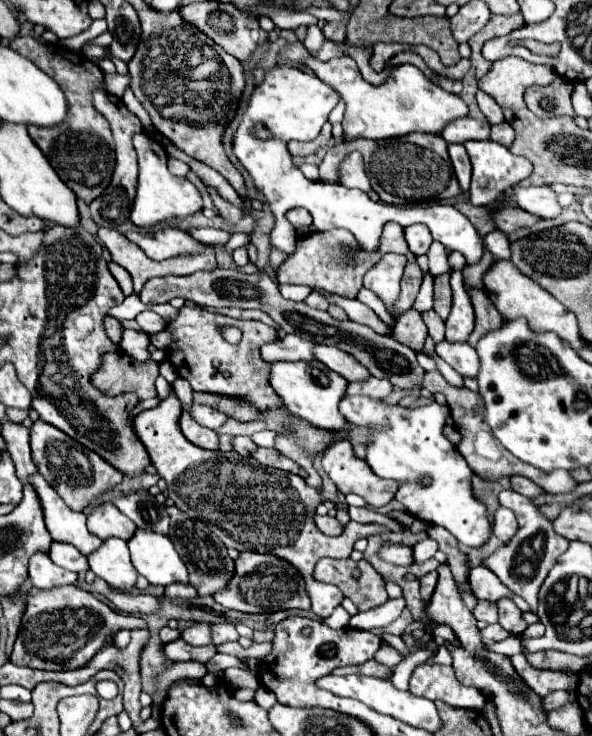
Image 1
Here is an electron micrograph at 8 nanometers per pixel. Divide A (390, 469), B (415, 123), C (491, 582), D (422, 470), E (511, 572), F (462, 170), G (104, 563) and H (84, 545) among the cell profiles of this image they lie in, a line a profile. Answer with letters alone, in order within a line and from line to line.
A D
B
C
E
F
G
H

